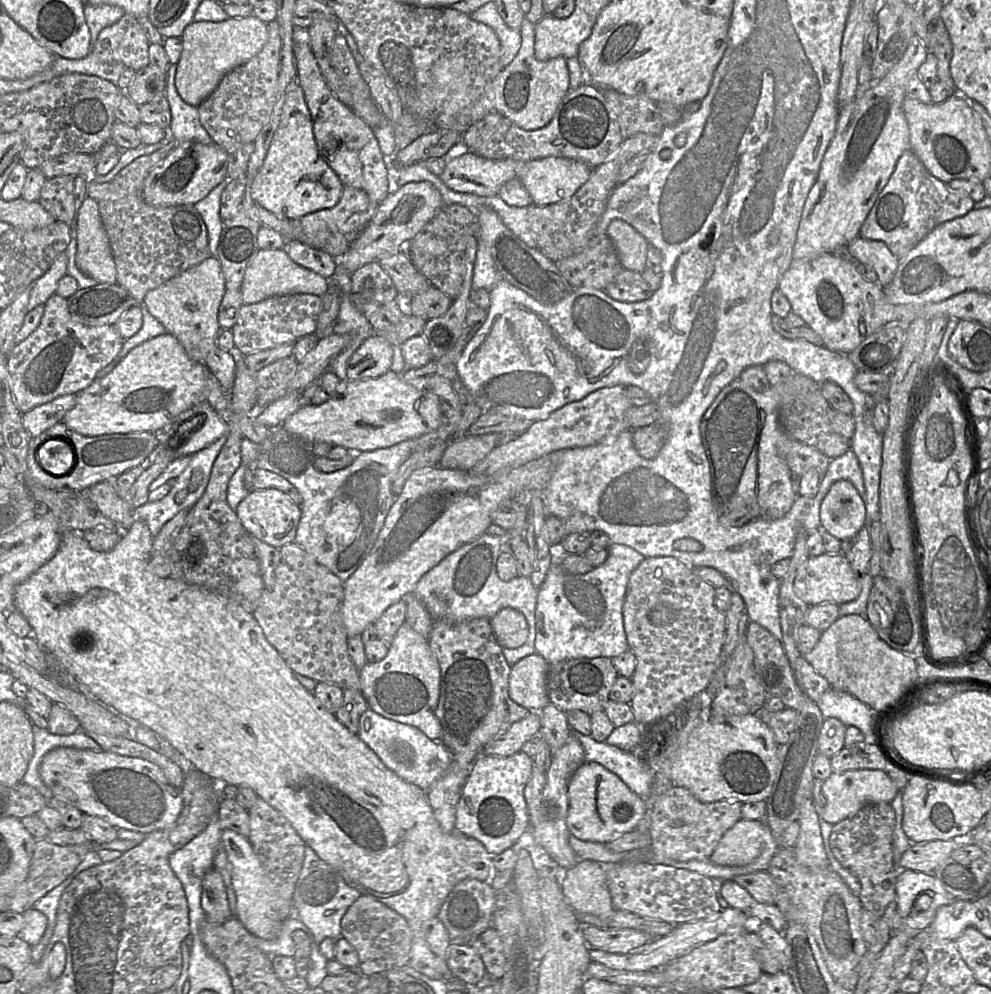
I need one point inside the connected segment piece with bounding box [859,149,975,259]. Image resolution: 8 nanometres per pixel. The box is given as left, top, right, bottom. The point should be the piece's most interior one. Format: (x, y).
(914, 202)

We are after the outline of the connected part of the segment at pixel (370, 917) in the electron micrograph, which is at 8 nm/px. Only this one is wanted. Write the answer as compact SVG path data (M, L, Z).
M361 895L348 908L341 920L341 937L357 951L358 971L365 977L403 969L409 964L412 939L407 921L372 896Z

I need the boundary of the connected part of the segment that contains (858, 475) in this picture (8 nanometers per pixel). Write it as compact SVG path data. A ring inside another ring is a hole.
M850 448L841 456L831 459L829 467L820 482L820 490L816 499L811 503L811 518L815 518L816 526L820 526L820 505L831 485L838 480L848 480L858 491L864 502L866 491L862 469L854 451Z

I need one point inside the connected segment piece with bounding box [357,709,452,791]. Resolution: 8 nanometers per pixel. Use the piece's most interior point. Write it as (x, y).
(409, 753)

